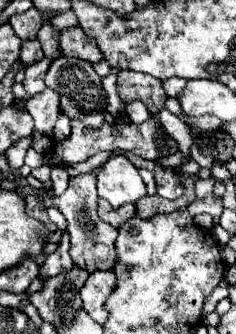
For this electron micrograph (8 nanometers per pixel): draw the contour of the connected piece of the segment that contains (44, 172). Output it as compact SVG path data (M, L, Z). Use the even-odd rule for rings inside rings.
M42 165L38 168L32 169L31 171L31 175L44 184L44 190L51 189L50 171L51 167L47 165Z

